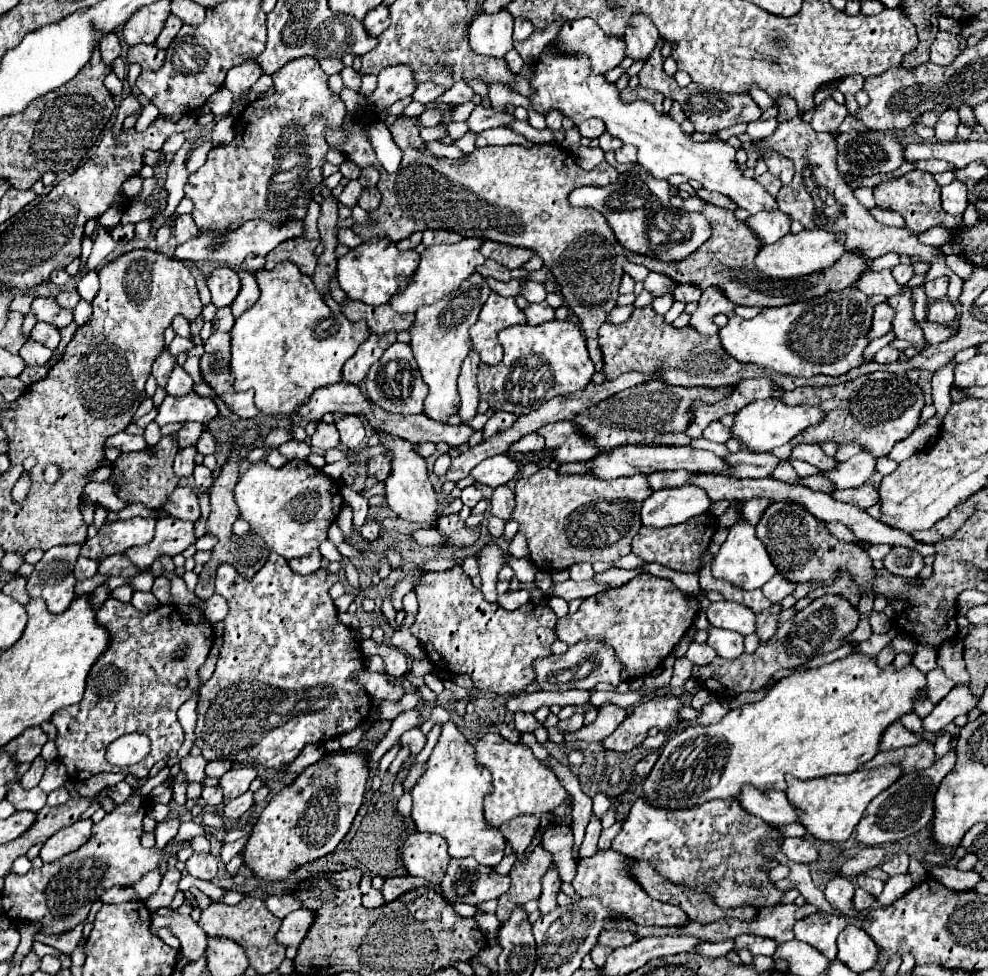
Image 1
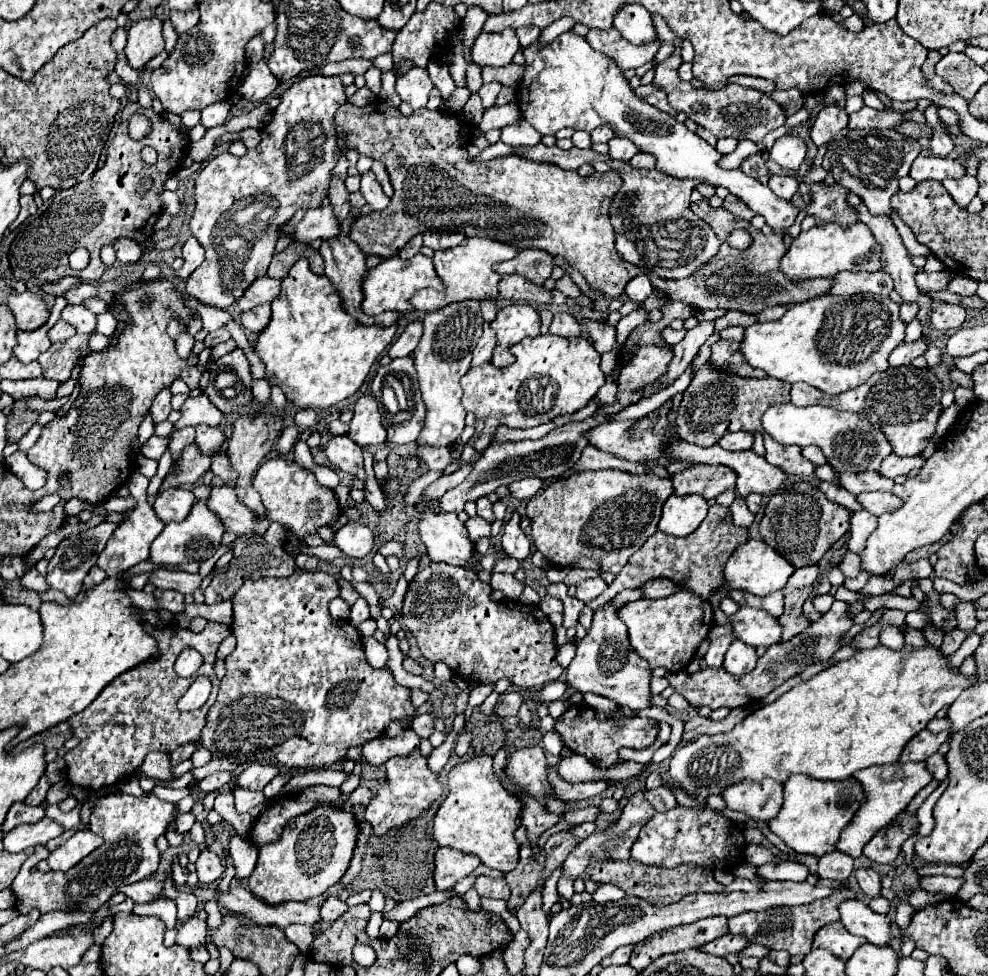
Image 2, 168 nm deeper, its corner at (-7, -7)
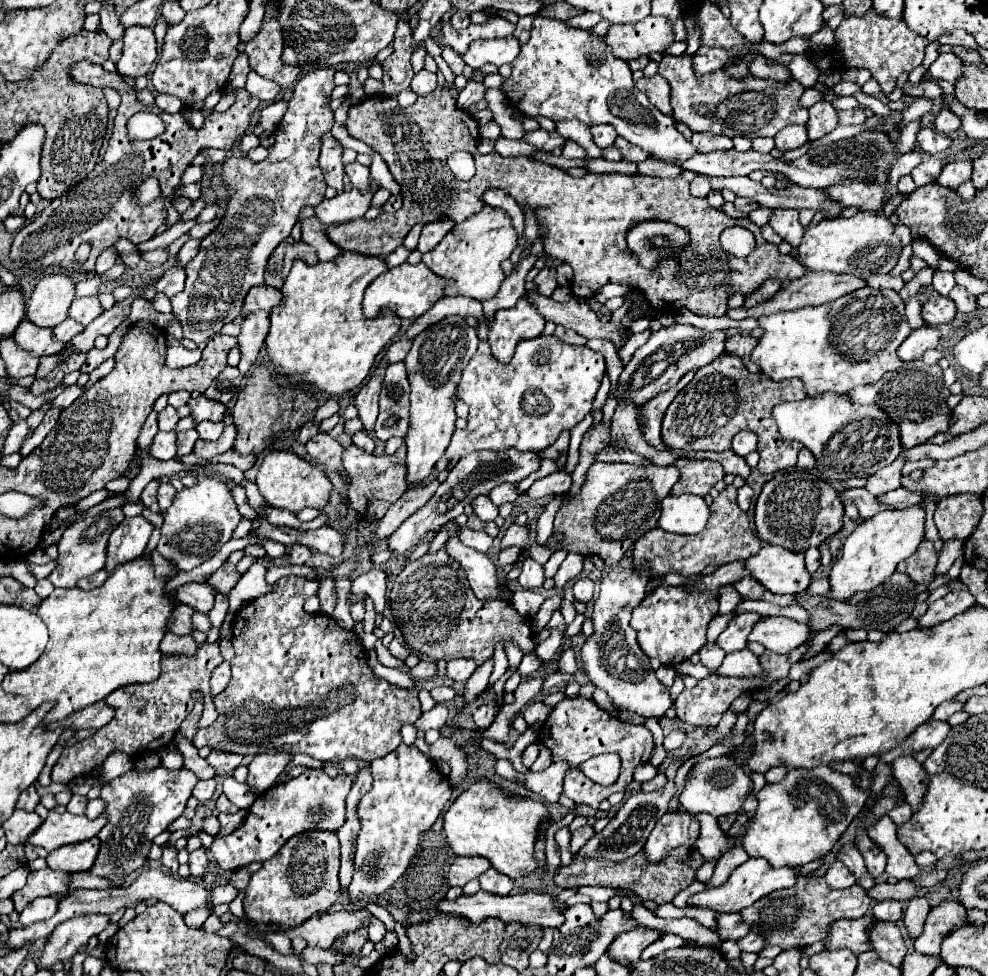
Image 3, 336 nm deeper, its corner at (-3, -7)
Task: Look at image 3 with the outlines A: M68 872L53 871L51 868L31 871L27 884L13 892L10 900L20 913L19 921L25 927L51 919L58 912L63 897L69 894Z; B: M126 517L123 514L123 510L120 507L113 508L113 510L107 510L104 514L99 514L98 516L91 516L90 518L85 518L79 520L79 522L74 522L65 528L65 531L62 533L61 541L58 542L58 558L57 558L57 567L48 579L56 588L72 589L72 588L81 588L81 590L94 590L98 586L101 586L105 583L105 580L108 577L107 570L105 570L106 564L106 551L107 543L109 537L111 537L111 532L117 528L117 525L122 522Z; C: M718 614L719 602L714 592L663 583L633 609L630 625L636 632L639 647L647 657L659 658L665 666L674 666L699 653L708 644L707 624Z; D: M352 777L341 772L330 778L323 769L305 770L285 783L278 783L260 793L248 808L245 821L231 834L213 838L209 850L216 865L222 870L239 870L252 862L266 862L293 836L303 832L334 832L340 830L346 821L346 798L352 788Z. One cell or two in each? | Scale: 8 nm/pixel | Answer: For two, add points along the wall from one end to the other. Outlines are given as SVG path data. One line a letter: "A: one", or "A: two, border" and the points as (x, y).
A: two, border (64, 896), (52, 894), (37, 897), (20, 913)
B: two, border (103, 568), (90, 575), (81, 577), (75, 583), (76, 586)
C: one
D: one

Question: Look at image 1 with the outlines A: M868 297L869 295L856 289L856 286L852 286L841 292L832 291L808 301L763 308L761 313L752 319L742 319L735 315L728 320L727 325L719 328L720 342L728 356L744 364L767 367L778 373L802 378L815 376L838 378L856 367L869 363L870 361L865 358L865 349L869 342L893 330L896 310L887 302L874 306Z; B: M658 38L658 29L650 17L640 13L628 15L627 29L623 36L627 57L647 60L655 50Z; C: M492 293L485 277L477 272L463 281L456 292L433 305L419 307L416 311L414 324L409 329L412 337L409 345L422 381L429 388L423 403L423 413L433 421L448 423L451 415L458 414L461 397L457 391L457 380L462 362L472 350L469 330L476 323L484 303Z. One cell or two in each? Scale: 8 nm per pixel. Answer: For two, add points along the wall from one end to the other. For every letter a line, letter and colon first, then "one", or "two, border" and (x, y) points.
A: two, border (875, 306), (871, 326), (867, 334), (869, 341)
B: one
C: one

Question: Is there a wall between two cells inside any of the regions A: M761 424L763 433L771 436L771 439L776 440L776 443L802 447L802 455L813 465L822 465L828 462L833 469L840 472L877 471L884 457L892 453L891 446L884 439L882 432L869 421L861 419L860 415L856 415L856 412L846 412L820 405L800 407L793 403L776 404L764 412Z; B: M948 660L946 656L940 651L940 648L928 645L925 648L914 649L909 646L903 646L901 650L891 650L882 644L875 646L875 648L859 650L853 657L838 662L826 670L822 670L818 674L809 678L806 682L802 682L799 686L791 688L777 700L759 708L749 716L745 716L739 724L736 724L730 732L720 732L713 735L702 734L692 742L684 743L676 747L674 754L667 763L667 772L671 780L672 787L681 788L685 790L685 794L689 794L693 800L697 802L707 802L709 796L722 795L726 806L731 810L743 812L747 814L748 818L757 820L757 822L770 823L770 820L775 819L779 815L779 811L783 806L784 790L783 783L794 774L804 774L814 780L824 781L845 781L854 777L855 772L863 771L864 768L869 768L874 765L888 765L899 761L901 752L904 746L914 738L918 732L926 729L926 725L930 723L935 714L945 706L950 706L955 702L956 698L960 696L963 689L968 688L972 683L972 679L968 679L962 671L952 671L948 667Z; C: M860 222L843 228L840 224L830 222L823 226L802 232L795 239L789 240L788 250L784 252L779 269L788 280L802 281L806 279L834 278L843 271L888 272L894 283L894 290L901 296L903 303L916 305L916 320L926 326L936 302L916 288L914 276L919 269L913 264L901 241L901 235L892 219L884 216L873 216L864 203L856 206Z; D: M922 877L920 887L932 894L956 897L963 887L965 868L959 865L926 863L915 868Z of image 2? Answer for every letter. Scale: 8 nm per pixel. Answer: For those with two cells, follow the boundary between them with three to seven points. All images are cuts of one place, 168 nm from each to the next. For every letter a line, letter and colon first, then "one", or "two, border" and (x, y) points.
A: two, border (802, 447), (809, 444), (818, 446), (824, 453), (827, 461)
B: two, border (782, 785), (772, 778), (764, 778), (759, 782), (743, 780), (730, 786), (722, 795)
C: two, border (860, 222), (870, 230), (878, 243), (880, 269)
D: two, border (922, 877), (927, 874), (963, 877)

